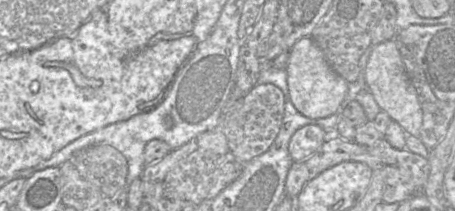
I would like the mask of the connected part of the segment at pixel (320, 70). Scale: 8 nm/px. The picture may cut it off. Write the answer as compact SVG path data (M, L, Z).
M303 37L293 45L285 70L291 102L302 115L319 119L338 111L346 97L349 83L330 67L323 52L311 37Z

